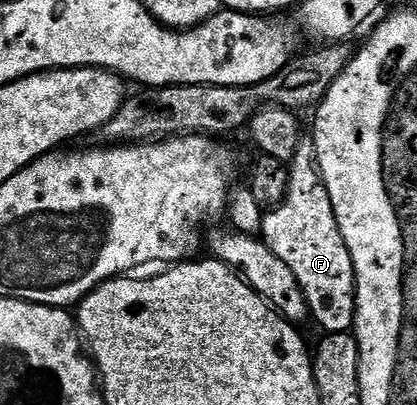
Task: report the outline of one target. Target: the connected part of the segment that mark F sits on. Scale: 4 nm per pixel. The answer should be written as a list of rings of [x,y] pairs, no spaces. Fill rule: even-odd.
[[[302,140],[295,156],[288,163],[286,195],[277,206],[267,209],[262,216],[261,241],[288,268],[292,268],[292,276],[300,284],[310,309],[310,318],[318,321],[318,326],[326,334],[345,334],[354,328],[354,265],[352,256],[344,244],[344,236],[340,236],[340,228],[336,224],[336,212],[332,208],[332,200],[318,172],[318,159],[313,141]]]

